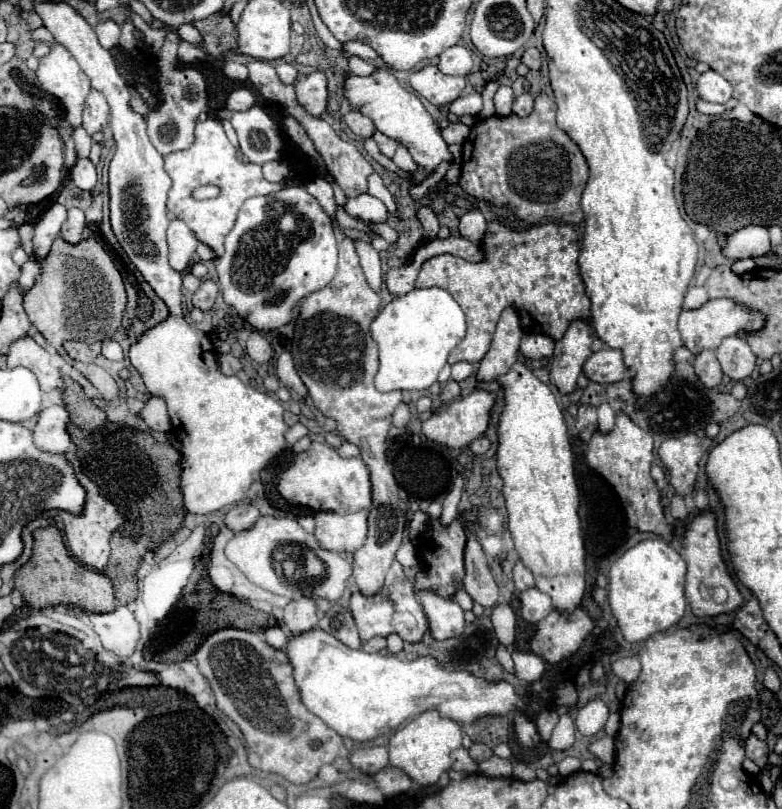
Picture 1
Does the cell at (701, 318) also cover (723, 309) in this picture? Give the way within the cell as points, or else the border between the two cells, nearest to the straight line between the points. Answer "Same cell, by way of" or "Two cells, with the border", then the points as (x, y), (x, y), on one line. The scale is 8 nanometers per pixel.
Same cell, by way of (709, 320)

